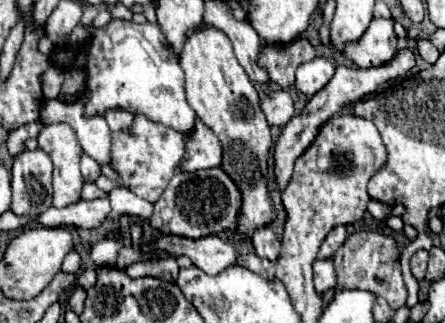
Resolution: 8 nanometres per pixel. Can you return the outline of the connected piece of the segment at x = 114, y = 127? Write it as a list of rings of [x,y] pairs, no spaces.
[[[110,110],[106,112],[106,122],[112,132],[130,132],[134,116],[126,110]]]

